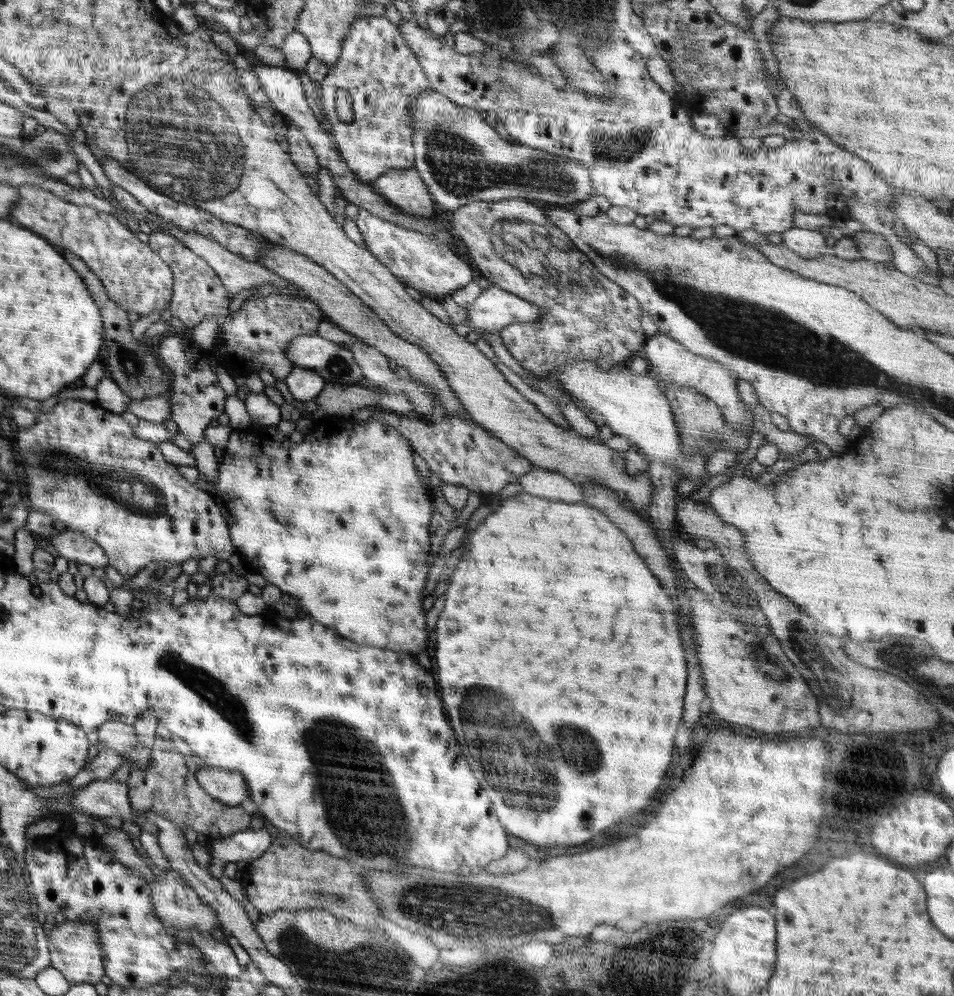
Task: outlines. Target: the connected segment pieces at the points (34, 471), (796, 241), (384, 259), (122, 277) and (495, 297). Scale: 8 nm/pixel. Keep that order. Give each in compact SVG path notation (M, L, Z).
M67 399L54 405L50 412L38 411L36 424L22 430L20 434L16 434L16 440L20 440L20 460L24 460L24 482L26 482L26 486L22 486L22 493L29 511L44 512L54 520L64 523L66 529L80 531L89 539L97 542L108 557L108 566L116 568L125 578L133 578L152 562L159 567L168 569L174 564L183 564L190 558L200 560L206 558L206 556L216 556L218 560L228 560L235 552L235 546L230 540L227 522L222 517L220 509L216 507L212 497L207 492L200 490L194 483L187 481L180 475L176 465L164 459L164 455L158 448L159 443L142 441L140 437L137 437L128 422L120 415L102 410L102 407L100 407L92 408L92 418L90 418L90 402L80 399Z
M793 227L790 231L782 233L783 246L804 259L816 259L822 255L830 255L832 249L827 248L827 235L806 228Z
M362 208L359 209L355 223L364 239L365 250L370 251L401 283L415 288L420 293L424 292L430 299L441 300L452 296L452 293L466 286L474 278L472 268L460 256L454 254L454 251L442 246L438 240L402 228Z
M31 184L20 186L19 192L20 199L13 208L11 220L20 222L24 228L32 228L32 232L36 232L38 236L44 236L52 240L52 244L56 244L58 248L66 248L74 252L78 258L82 258L88 264L88 268L100 279L112 301L127 309L128 312L138 313L141 318L146 318L154 312L160 314L167 309L172 299L173 273L160 256L151 250L144 237L125 228L114 215L88 205L72 204L70 201L57 197L55 193L36 188Z
M494 285L484 289L482 294L465 308L470 326L474 330L492 334L499 334L509 324L539 322L542 309Z

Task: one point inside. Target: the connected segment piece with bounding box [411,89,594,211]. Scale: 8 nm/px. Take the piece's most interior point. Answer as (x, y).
(461, 158)

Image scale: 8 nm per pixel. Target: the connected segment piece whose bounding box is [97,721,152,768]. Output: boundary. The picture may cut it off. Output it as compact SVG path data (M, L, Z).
M108 721L97 729L101 748L110 749L126 759L129 766L145 768L151 764L150 749L138 742L135 728L122 721Z

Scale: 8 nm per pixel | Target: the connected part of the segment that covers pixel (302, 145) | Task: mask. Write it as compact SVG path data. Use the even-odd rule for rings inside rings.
M287 121L287 141L290 146L290 158L304 178L312 177L318 181L319 158L314 154L307 136L299 126Z

